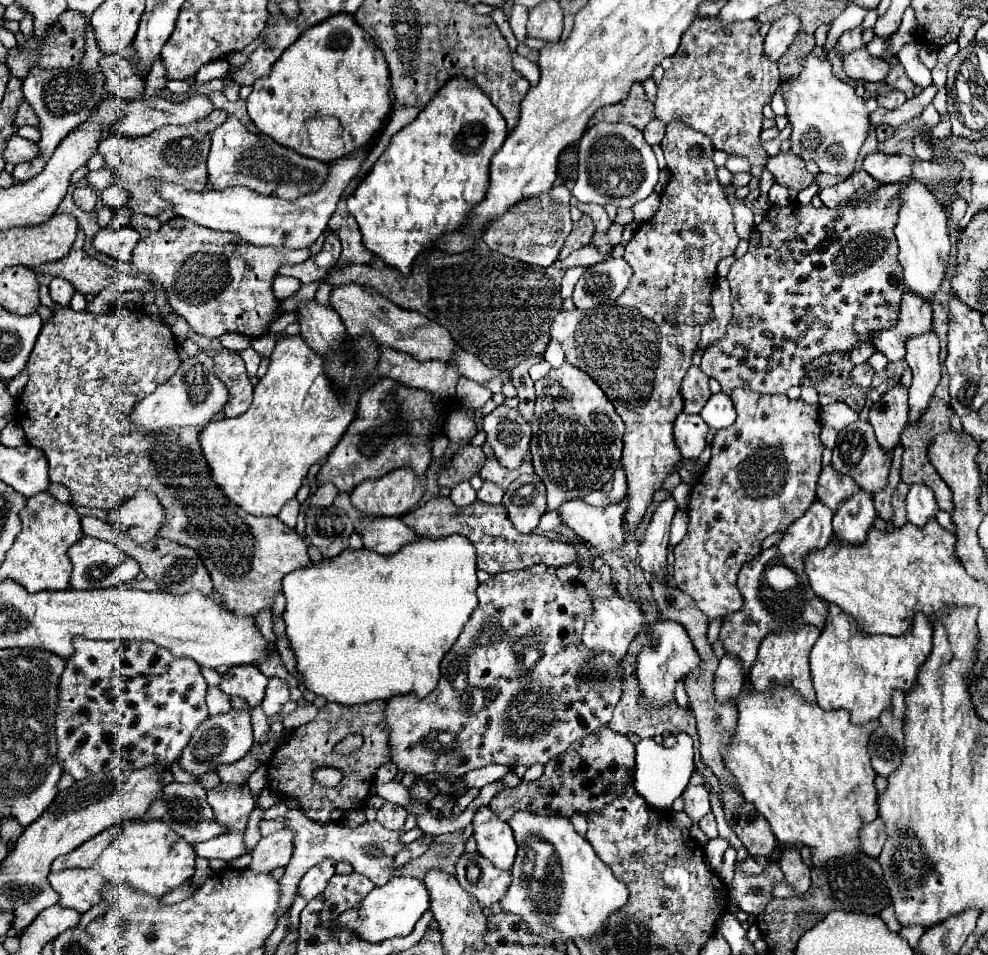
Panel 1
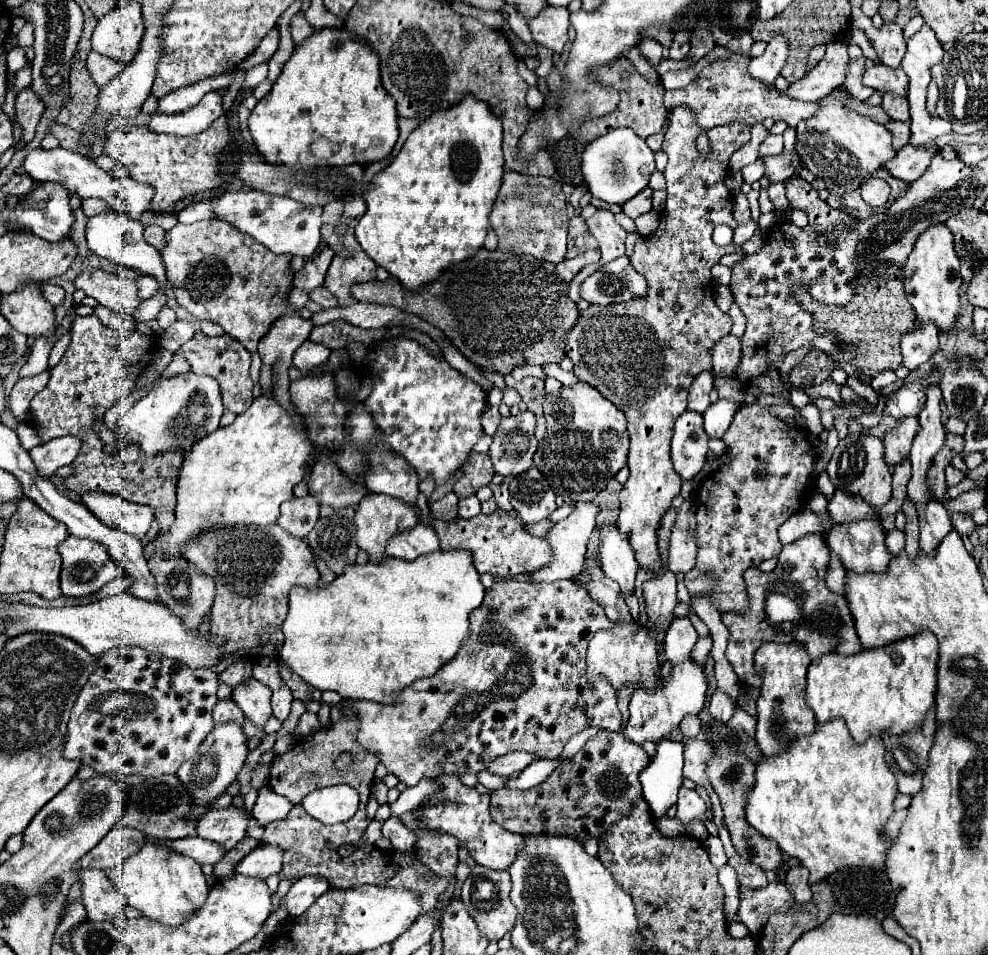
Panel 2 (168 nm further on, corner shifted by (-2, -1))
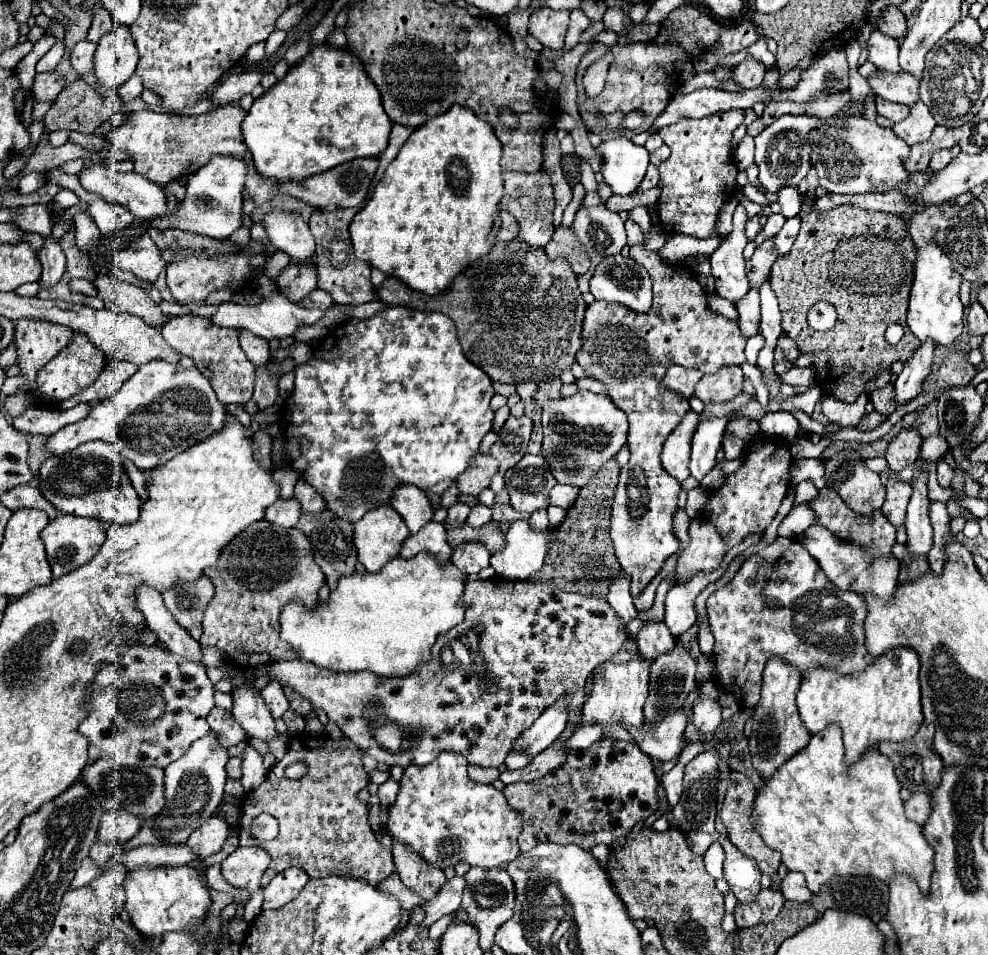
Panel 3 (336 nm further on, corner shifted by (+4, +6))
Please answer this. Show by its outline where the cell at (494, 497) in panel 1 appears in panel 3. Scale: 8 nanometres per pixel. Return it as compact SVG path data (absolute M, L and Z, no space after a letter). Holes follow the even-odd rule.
M477 504L471 508L471 514L467 516L467 524L473 526L473 528L481 528L485 524L491 522L491 508L483 506L483 504Z

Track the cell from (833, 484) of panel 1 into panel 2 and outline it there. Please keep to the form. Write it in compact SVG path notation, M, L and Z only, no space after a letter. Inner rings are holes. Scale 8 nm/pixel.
M835 491L833 497L829 499L829 513L835 523L849 523L849 521L861 519L861 517L875 515L871 505L865 503L863 497L843 493L843 491Z

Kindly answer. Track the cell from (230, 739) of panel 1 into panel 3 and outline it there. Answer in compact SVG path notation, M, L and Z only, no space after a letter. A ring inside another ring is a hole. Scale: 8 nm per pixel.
M207 734L197 740L179 760L171 762L165 768L165 806L159 816L147 818L135 838L125 846L141 846L141 844L183 844L189 834L197 830L207 818L215 814L223 800L225 786L225 764L229 760L227 750L223 750L215 742L215 734Z

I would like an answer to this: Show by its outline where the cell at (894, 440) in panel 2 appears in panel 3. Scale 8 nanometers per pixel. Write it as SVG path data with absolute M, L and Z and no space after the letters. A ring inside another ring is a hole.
M913 428L909 430L903 430L887 448L887 454L885 454L885 460L889 464L891 470L899 472L903 470L905 466L911 466L917 462L919 458L919 448L923 444L923 438L919 432L915 432Z

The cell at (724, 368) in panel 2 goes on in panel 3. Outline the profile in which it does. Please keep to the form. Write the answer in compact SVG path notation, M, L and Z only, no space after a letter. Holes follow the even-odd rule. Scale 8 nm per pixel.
M723 366L715 374L705 374L699 380L695 396L703 402L729 402L741 394L743 378L739 366Z

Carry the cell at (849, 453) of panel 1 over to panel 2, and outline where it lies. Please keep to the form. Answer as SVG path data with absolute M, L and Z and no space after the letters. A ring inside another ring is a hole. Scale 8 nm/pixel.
M849 433L841 439L827 465L827 475L831 477L835 489L861 495L873 509L885 505L891 497L891 471L883 459L883 443L869 433Z

